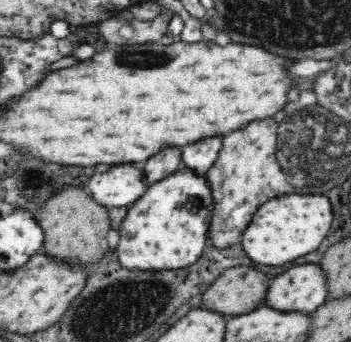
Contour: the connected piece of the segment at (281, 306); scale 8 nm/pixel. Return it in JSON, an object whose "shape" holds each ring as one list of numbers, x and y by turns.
{"shape":[[307,263,271,277,263,305,277,311,314,312,329,295,324,269]]}

